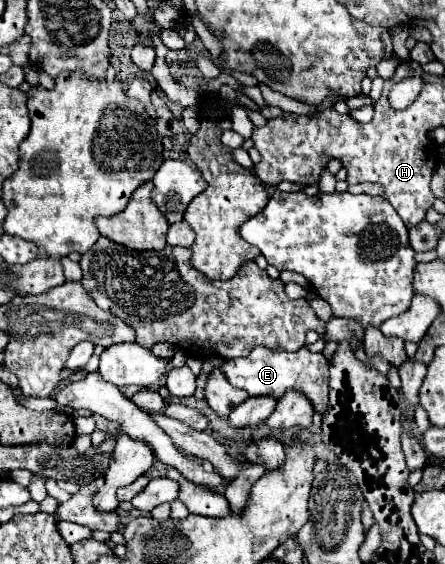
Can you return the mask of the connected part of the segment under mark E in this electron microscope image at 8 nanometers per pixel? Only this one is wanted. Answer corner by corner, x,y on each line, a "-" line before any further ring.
258,346
246,358
226,360
222,364
222,372
226,374
226,378
232,386
246,390
250,396
272,396
278,400
288,390
298,390
312,402
312,406
318,414
324,416
328,410
328,366
326,366
326,358
324,358
324,354
310,352
306,346
302,346
296,352
270,350
270,348

